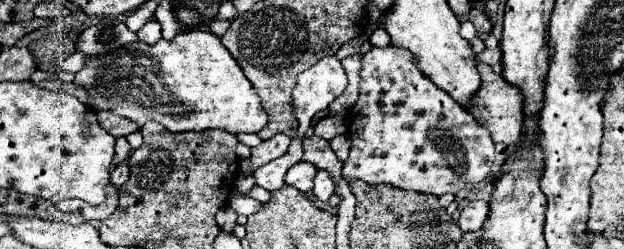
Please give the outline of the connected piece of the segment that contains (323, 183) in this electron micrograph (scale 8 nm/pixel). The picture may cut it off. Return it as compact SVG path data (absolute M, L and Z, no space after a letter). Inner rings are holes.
M318 170L316 174L316 180L314 180L314 194L320 198L320 200L328 200L334 192L334 182L332 182L332 176L328 176L328 172L324 170Z

